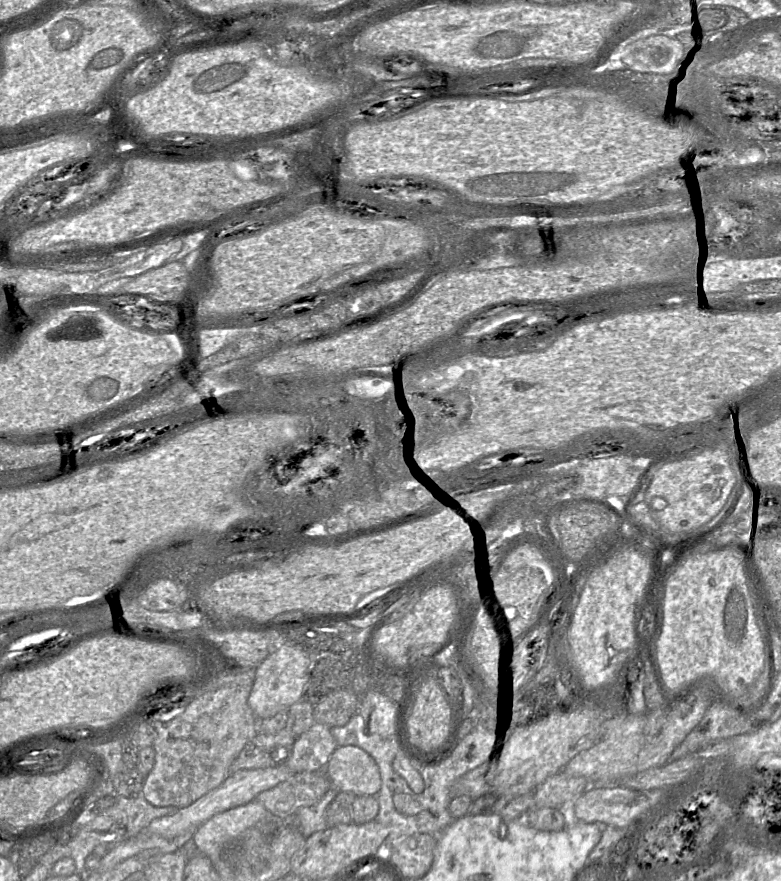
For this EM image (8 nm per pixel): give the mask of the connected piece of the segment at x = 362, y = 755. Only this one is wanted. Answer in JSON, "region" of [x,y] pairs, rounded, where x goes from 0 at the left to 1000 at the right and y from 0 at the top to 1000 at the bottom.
{"region":[[[431,847],[416,877],[431,898],[456,902],[480,902],[489,890],[479,862],[456,847]]]}

